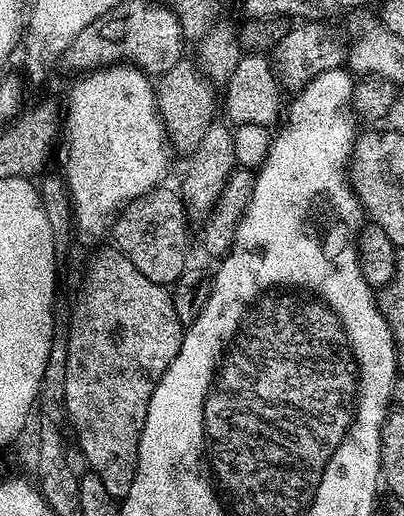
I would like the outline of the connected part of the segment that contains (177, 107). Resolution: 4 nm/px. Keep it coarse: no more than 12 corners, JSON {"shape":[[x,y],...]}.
{"shape":[[185,56],[156,85],[172,147],[190,154],[219,98]]}

